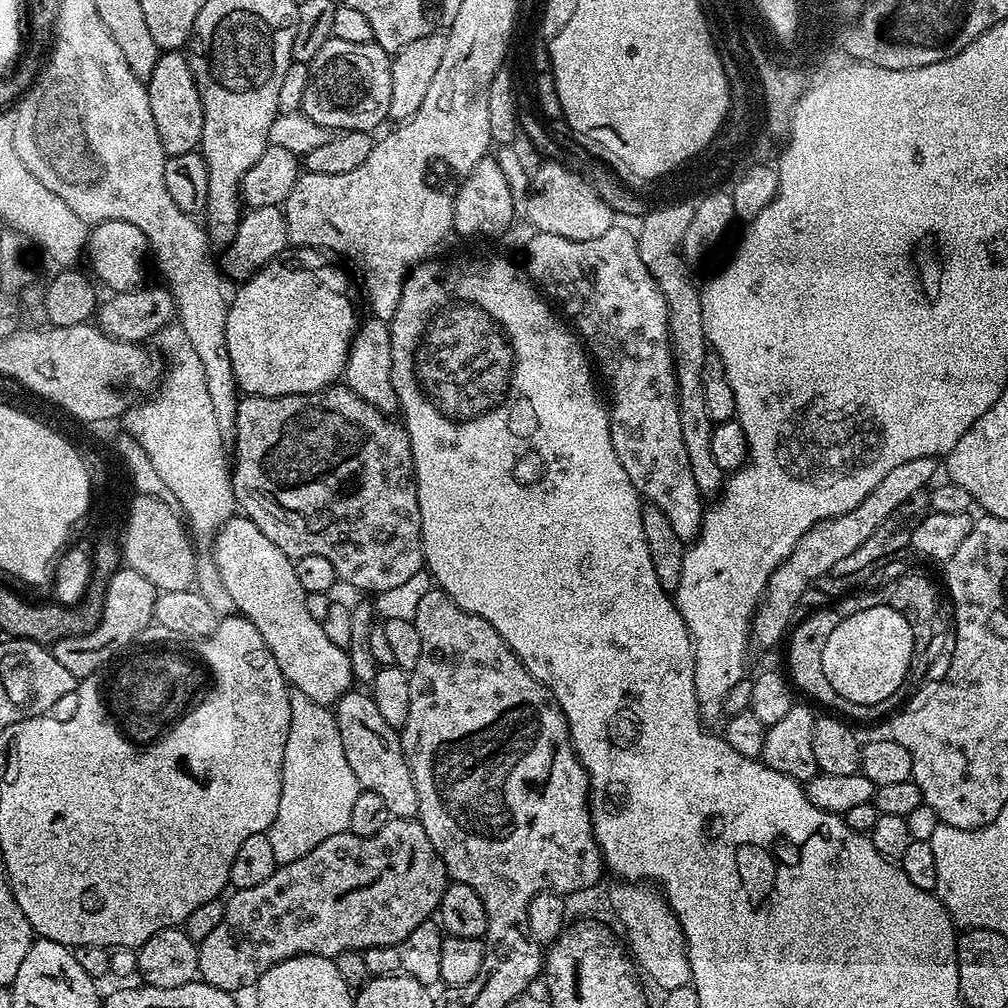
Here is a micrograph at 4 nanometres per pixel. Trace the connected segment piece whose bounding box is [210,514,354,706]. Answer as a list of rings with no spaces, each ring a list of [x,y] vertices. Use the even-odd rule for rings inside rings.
[[[243,514],[231,516],[220,527],[210,551],[218,566],[218,574],[222,574],[222,583],[232,599],[233,609],[239,615],[248,617],[250,622],[254,622],[254,626],[258,626],[258,634],[262,634],[270,654],[274,654],[274,662],[278,662],[289,685],[302,690],[306,698],[319,704],[332,706],[337,700],[341,700],[354,684],[350,658],[345,649],[334,646],[334,642],[326,638],[323,623],[310,618],[310,610],[306,610],[304,601],[306,593],[298,583],[296,565],[290,557],[278,550],[278,546],[274,546],[274,542],[270,542],[270,538],[266,538],[266,534],[262,534],[262,530],[258,530],[258,526],[254,526],[254,522]]]

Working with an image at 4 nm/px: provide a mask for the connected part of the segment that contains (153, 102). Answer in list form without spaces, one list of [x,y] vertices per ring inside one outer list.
[[[180,50],[161,51],[146,87],[150,98],[150,114],[154,114],[154,126],[158,126],[158,142],[162,142],[165,157],[197,151],[202,138],[204,107],[187,55]]]

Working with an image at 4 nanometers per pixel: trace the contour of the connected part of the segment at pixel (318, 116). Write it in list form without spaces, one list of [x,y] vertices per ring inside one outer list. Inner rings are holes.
[[[330,39],[324,43],[322,50],[314,54],[314,58],[308,65],[308,81],[306,82],[306,94],[302,98],[302,111],[304,115],[310,118],[310,122],[318,122],[318,126],[329,130],[341,132],[372,132],[376,130],[383,120],[389,119],[388,111],[390,110],[390,98],[392,97],[392,56],[382,46],[375,42],[367,44],[366,42],[342,42],[341,40]]]

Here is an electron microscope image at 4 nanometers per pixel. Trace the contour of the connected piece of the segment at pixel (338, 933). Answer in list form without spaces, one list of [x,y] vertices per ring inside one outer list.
[[[390,818],[386,822],[386,826],[382,826],[382,830],[378,830],[378,834],[373,836],[355,836],[353,832],[349,831],[334,834],[334,838],[326,838],[326,842],[318,842],[318,846],[314,846],[314,850],[310,854],[306,854],[289,864],[277,866],[274,874],[270,874],[270,878],[266,878],[266,882],[261,882],[258,886],[235,889],[231,893],[233,896],[227,897],[222,922],[218,922],[218,927],[198,946],[200,949],[198,954],[199,979],[218,990],[226,990],[236,994],[239,993],[239,988],[251,989],[256,980],[262,978],[262,974],[266,974],[266,970],[270,970],[270,966],[274,966],[286,958],[294,958],[295,956],[330,956],[335,958],[346,950],[359,952],[374,946],[397,944],[402,942],[402,938],[406,938],[406,934],[410,934],[418,925],[425,923],[431,917],[428,916],[431,912],[433,915],[439,909],[440,899],[445,890],[448,889],[449,883],[450,877],[446,866],[440,855],[430,846],[430,838],[426,838],[426,830],[422,830],[419,819],[398,820]]]

